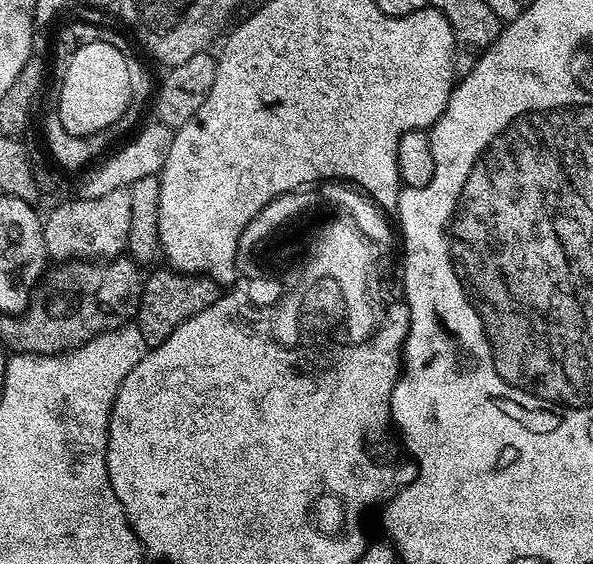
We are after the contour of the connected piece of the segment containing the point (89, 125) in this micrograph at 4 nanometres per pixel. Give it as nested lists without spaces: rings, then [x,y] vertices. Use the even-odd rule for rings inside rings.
[[[96,42],[79,46],[65,59],[66,71],[58,86],[56,113],[72,136],[88,136],[116,124],[130,104],[125,53],[112,44]]]

